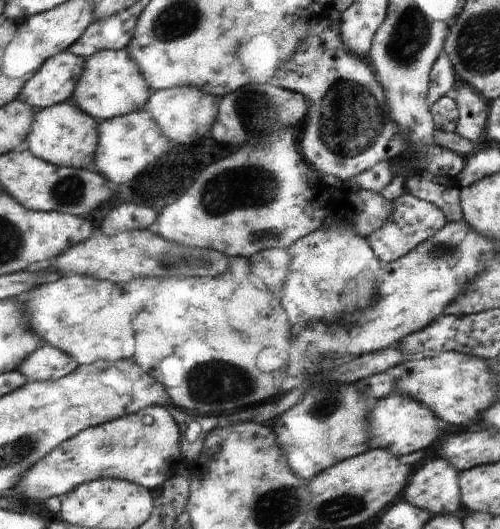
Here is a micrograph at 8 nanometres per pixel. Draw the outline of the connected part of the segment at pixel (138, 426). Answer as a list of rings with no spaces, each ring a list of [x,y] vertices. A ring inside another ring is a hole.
[[[153,406],[145,412],[125,416],[121,420],[88,428],[33,467],[21,482],[23,496],[30,503],[44,502],[49,498],[63,498],[77,490],[81,484],[101,479],[125,479],[154,491],[175,474],[175,465],[183,460],[179,428],[165,408]]]

